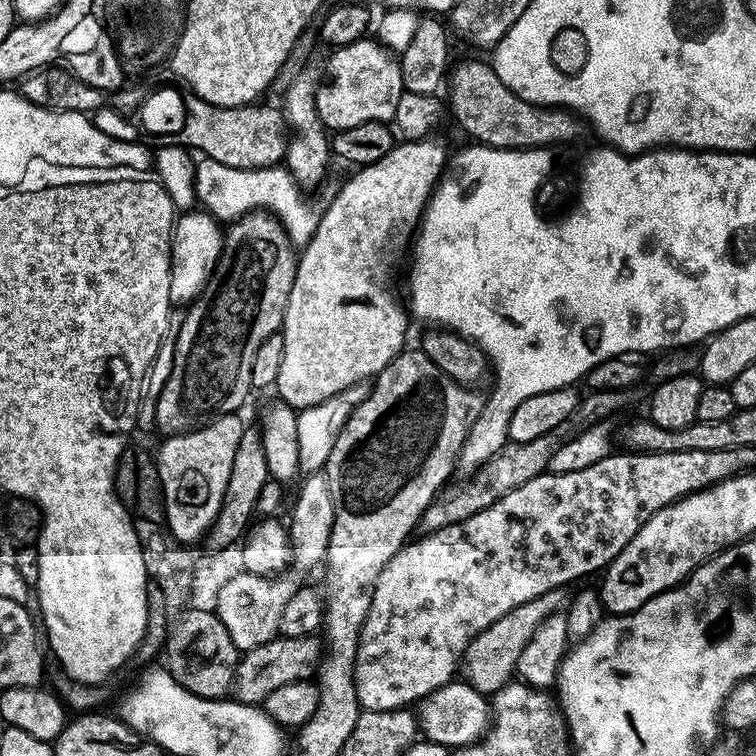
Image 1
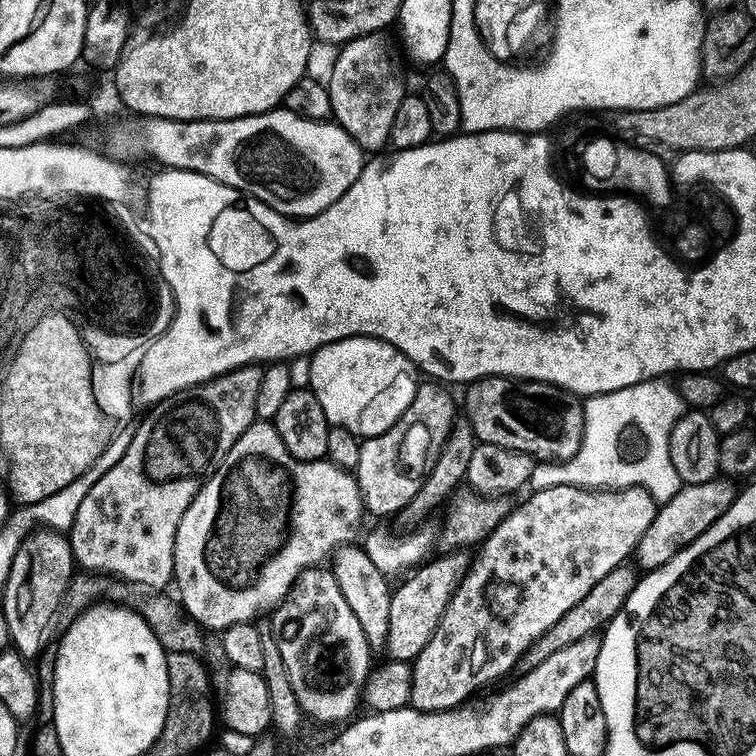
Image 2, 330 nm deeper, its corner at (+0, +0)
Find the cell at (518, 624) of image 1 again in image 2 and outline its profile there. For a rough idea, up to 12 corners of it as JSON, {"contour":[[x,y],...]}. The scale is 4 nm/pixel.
{"contour":[[728,478],[684,484],[634,549],[662,566],[735,502]]}

